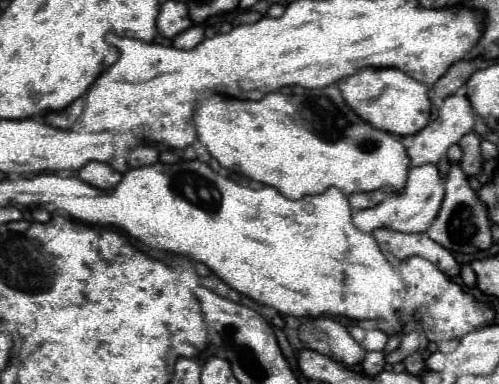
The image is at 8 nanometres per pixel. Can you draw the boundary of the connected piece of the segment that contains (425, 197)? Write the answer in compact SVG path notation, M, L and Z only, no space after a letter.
M413 166L409 170L407 184L403 192L391 192L379 206L373 206L369 210L355 210L353 212L353 224L363 232L373 232L377 228L387 228L395 232L425 232L431 222L435 220L435 214L439 214L439 206L443 202L445 194L445 180L439 174L439 166Z

